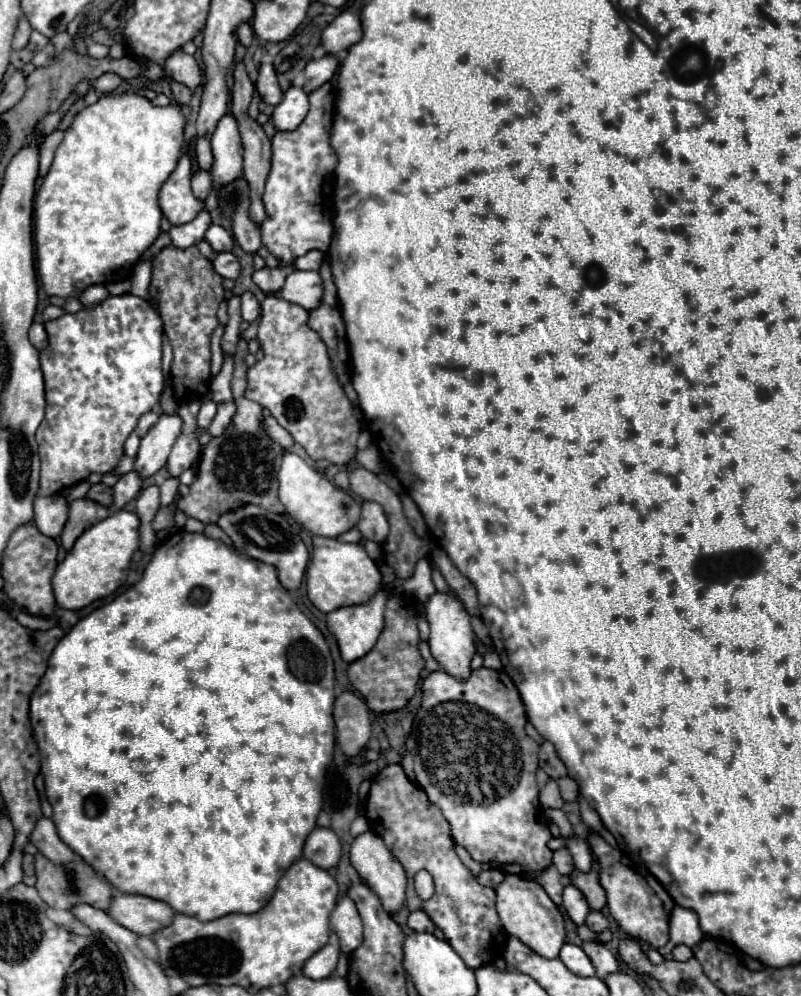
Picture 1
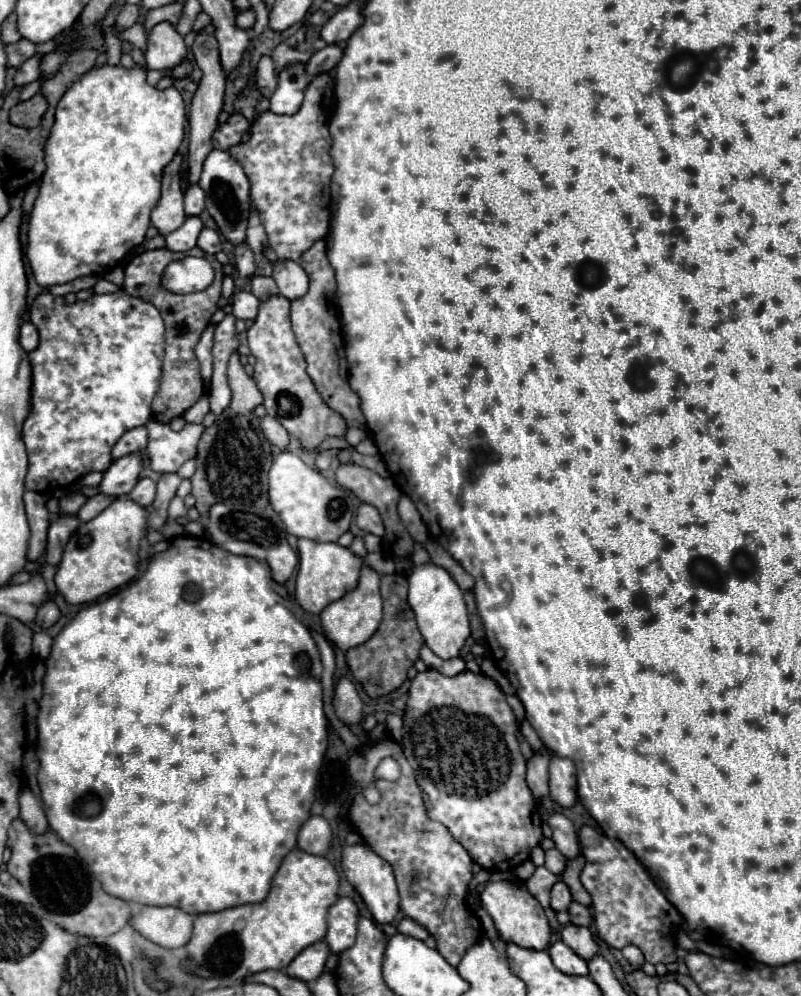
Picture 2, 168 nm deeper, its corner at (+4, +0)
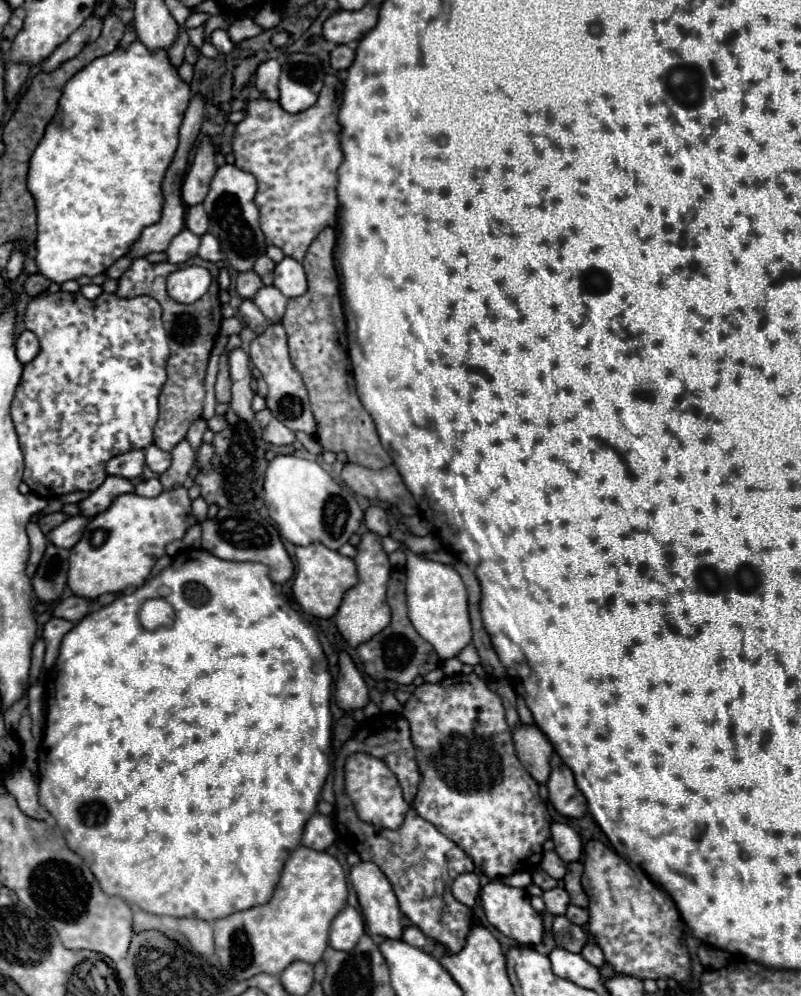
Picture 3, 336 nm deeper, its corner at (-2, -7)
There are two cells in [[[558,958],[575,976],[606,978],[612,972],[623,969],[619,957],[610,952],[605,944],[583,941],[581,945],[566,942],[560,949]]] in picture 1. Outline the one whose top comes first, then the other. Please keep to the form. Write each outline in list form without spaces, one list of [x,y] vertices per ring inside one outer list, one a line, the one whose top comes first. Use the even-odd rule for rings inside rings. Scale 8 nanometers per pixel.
[[[565,941],[558,958],[575,976],[592,977],[596,975],[596,969],[594,969],[590,958],[583,952],[581,945],[574,945]]]
[[[583,941],[581,943],[583,952],[590,958],[594,969],[596,969],[596,975],[600,979],[606,978],[608,974],[612,972],[618,972],[623,969],[619,957],[610,952],[605,944],[593,941]]]

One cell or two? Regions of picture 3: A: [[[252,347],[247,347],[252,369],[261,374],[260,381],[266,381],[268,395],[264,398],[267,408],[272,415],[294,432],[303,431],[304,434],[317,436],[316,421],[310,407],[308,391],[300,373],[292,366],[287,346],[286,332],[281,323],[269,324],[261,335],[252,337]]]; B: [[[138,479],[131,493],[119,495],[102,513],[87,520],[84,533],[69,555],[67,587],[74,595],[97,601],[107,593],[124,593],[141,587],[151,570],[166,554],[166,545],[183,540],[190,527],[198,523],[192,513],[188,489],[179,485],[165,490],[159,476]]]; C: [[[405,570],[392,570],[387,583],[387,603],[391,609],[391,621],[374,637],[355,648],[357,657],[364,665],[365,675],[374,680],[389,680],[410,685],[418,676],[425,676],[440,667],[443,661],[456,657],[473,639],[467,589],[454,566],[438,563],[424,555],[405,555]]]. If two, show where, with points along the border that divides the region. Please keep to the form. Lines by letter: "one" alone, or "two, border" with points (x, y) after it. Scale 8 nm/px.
A: one
B: two, border (164, 490), (156, 496), (150, 497), (133, 492)
C: two, border (404, 571), (405, 602), (409, 621), (416, 632), (433, 648), (441, 662)

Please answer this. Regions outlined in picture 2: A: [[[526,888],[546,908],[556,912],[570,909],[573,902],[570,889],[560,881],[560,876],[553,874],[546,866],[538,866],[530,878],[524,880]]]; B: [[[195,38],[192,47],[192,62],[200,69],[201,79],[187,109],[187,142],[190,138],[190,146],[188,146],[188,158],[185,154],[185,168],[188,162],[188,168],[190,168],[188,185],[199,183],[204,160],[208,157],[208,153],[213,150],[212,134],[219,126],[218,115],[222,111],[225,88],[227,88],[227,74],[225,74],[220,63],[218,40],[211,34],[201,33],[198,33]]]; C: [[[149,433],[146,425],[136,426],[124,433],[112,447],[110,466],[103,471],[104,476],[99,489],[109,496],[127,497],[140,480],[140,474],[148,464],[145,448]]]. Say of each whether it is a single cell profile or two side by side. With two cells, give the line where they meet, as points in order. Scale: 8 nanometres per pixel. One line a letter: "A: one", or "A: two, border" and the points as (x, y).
A: two, border (559, 880), (550, 888), (551, 907)
B: one
C: two, border (144, 449), (128, 454), (113, 459)

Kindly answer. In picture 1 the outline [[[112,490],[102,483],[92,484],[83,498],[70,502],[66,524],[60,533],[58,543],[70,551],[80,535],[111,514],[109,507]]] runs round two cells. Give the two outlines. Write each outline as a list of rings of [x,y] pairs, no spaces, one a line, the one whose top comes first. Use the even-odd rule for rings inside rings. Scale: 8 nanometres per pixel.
[[[102,483],[92,484],[84,499],[91,500],[91,502],[96,502],[100,506],[109,508],[112,500],[112,490]]]
[[[83,498],[73,500],[69,504],[66,524],[64,524],[63,530],[60,533],[58,543],[64,550],[70,551],[76,539],[85,530],[94,526],[98,521],[104,520],[110,514],[109,508],[100,506],[96,502],[91,502],[91,500]]]

